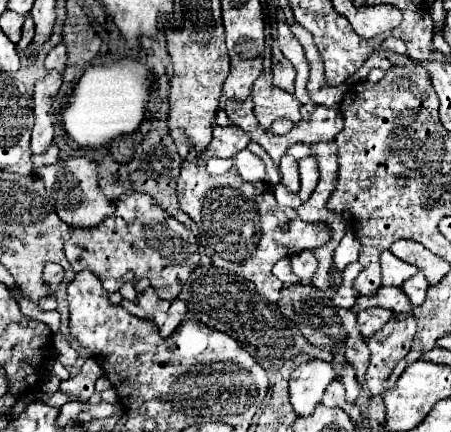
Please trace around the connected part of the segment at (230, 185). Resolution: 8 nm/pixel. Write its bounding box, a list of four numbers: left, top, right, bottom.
[178,124,332,302]

